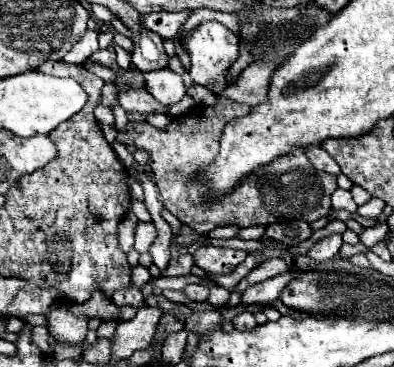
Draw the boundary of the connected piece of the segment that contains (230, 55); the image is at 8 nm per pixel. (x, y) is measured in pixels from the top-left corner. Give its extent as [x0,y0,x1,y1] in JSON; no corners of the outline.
[187,21,239,95]

